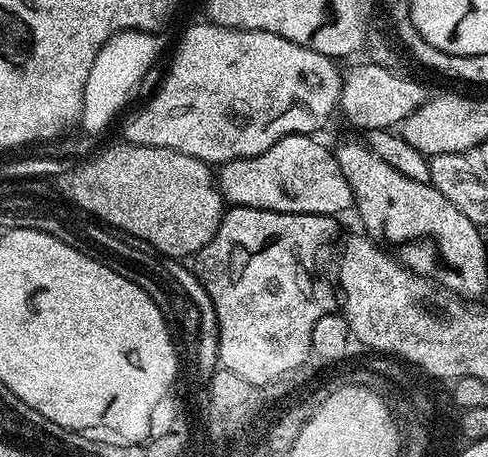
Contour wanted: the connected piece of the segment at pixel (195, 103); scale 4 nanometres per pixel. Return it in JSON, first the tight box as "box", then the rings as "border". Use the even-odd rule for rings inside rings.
{"box":[122,22,344,166],"border":[[[203,22],[203,24],[193,24],[184,32],[181,38],[181,42],[173,56],[171,66],[161,86],[158,88],[153,98],[145,106],[141,107],[137,112],[133,113],[128,118],[123,128],[122,139],[125,142],[135,144],[136,146],[169,147],[172,150],[183,152],[184,155],[191,155],[191,156],[195,156],[197,159],[202,159],[204,160],[204,162],[207,162],[213,166],[221,166],[221,165],[224,165],[226,162],[234,162],[236,159],[254,158],[255,156],[259,155],[260,152],[265,152],[267,148],[273,147],[275,143],[277,143],[281,139],[285,139],[289,135],[308,134],[311,136],[311,135],[314,135],[315,133],[318,133],[317,130],[321,129],[326,124],[331,114],[333,112],[336,113],[336,110],[338,109],[338,106],[339,106],[338,103],[339,103],[340,94],[342,92],[344,75],[343,75],[342,69],[339,70],[338,66],[340,65],[336,62],[336,59],[329,58],[327,56],[323,56],[322,53],[315,52],[313,49],[309,49],[306,46],[297,45],[293,41],[287,40],[285,37],[275,36],[274,33],[259,32],[258,30],[227,29],[225,26],[217,26],[210,22]]]}

